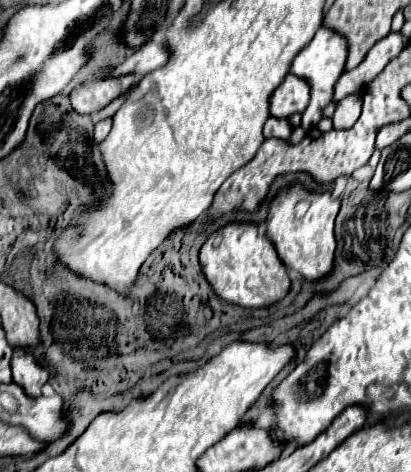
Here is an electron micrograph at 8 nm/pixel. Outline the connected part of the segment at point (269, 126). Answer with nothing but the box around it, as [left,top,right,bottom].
[264,117,292,139]

